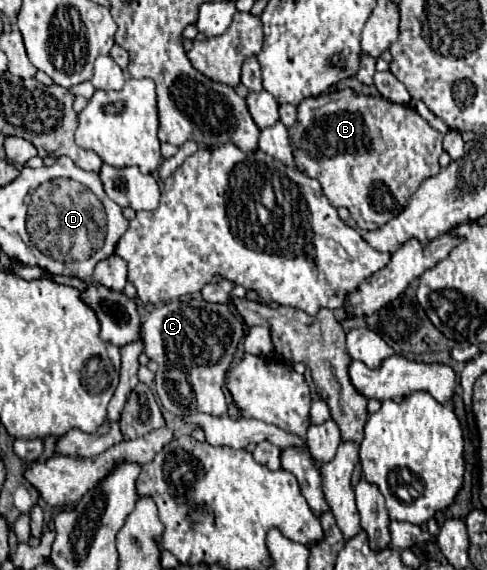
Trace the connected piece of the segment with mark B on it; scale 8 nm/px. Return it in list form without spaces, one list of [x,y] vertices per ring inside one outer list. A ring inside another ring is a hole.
[[[352,88],[332,92],[332,98],[330,94],[324,98],[328,98],[328,102],[302,102],[298,106],[296,124],[288,128],[296,168],[322,184],[322,192],[332,206],[348,208],[360,230],[378,230],[406,208],[412,194],[426,178],[440,172],[438,156],[444,152],[444,134],[434,130],[414,108],[390,102],[386,98],[358,94]]]

